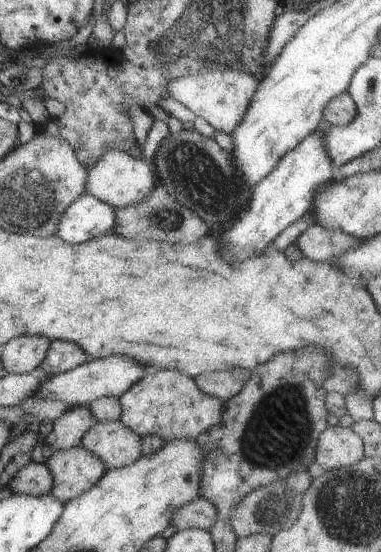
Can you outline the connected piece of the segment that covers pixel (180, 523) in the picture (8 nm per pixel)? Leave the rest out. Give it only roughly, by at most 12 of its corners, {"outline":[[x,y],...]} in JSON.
{"outline":[[205,497],[179,506],[172,524],[178,530],[209,531],[218,508]]}

